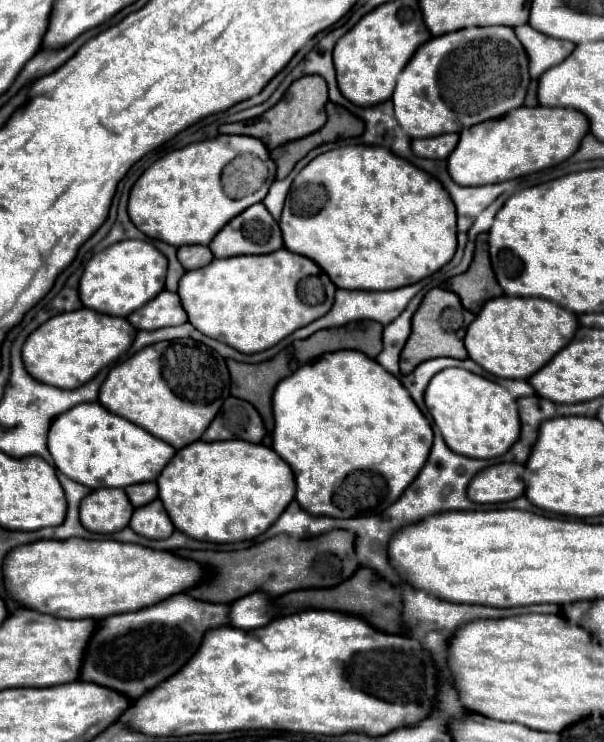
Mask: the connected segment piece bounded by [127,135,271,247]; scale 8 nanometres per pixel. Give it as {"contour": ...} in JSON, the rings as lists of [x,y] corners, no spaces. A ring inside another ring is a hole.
{"contour":[[[219,135],[161,157],[131,187],[129,219],[147,237],[173,247],[209,245],[227,221],[251,205],[251,201],[231,201],[221,189],[221,169],[243,153],[253,153],[271,165],[267,147],[259,139],[245,135]]]}

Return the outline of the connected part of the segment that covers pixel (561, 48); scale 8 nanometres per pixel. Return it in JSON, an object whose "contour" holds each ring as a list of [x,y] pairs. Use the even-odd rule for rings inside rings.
{"contour":[[[529,25],[515,27],[515,35],[525,45],[527,57],[531,59],[531,79],[537,79],[549,67],[559,65],[563,59],[567,59],[567,55],[571,55],[575,47],[571,41],[547,37]]]}

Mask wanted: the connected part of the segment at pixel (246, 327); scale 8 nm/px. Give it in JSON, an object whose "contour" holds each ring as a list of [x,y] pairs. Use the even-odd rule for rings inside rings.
{"contour":[[[279,249],[271,255],[241,255],[231,259],[213,259],[207,267],[187,271],[179,281],[179,297],[183,303],[183,309],[187,311],[189,323],[195,325],[203,335],[219,339],[231,347],[235,347],[241,353],[259,353],[265,349],[271,349],[281,339],[291,335],[295,329],[301,329],[309,325],[311,321],[323,317],[331,305],[333,305],[333,293],[335,285],[325,277],[325,273],[307,257],[295,255],[287,249]],[[311,275],[317,275],[323,281],[325,287],[325,299],[317,305],[307,305],[299,297],[299,283]]]}

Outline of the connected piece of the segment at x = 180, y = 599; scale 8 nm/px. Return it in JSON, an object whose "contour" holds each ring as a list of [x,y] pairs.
{"contour":[[[185,593],[133,613],[111,615],[99,621],[99,629],[89,641],[81,679],[139,699],[155,685],[175,675],[197,653],[205,631],[223,625],[229,625],[229,605],[205,603]]]}

